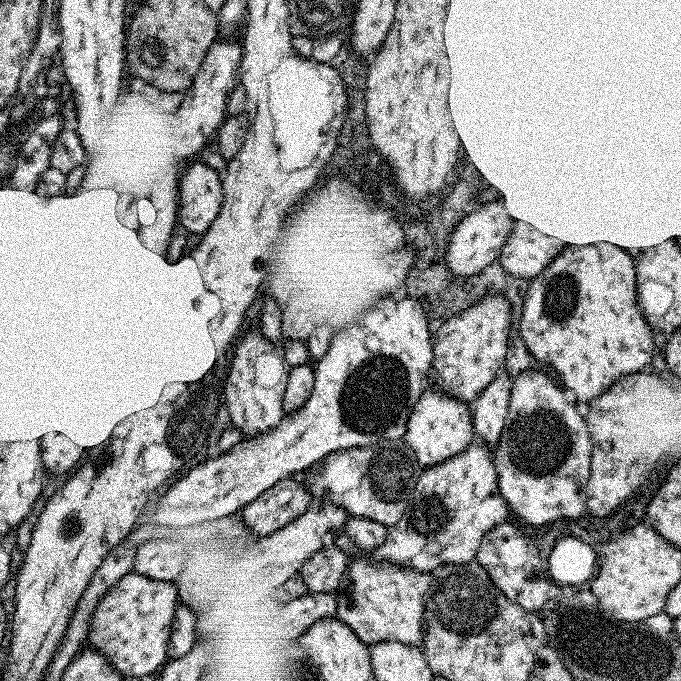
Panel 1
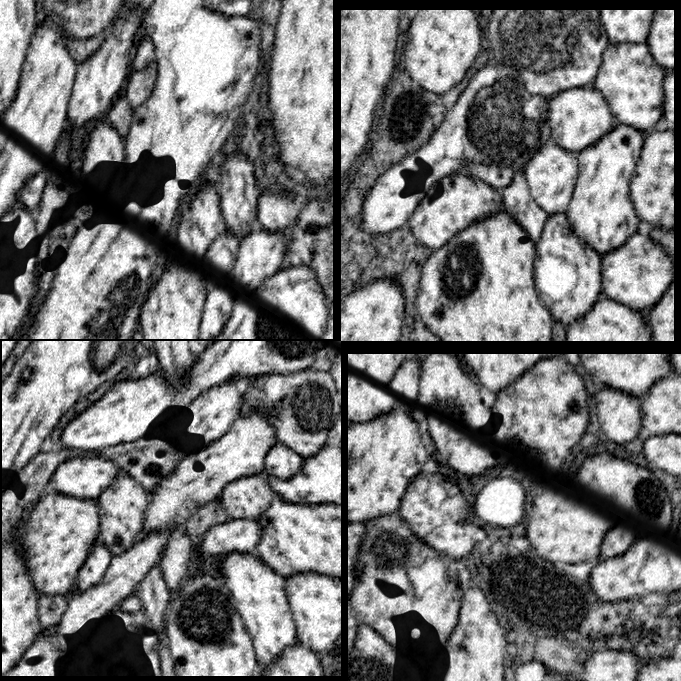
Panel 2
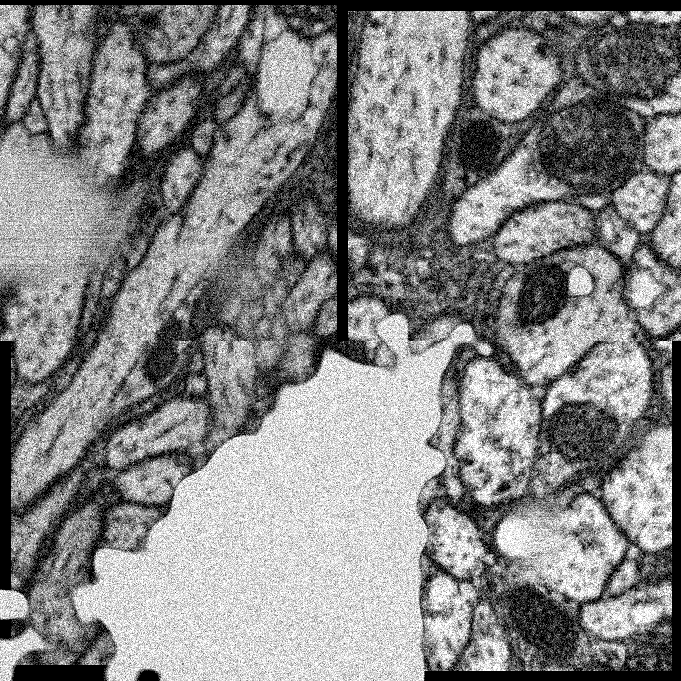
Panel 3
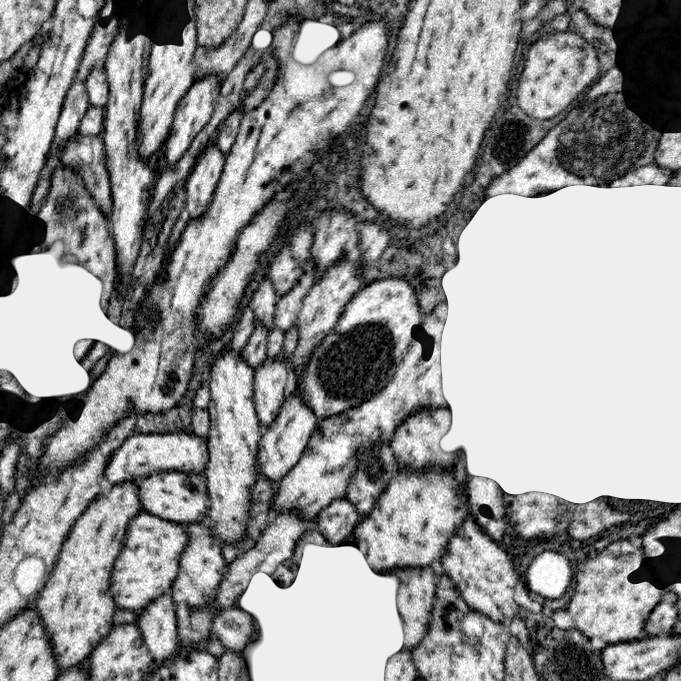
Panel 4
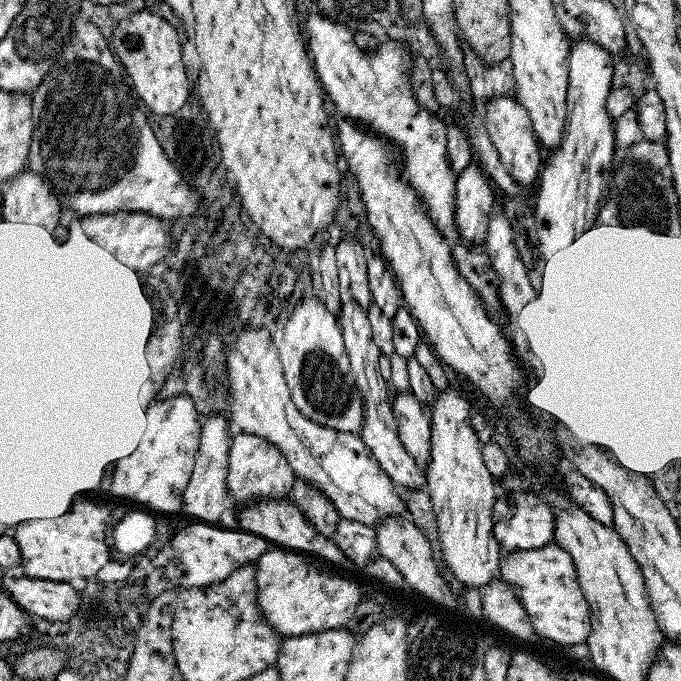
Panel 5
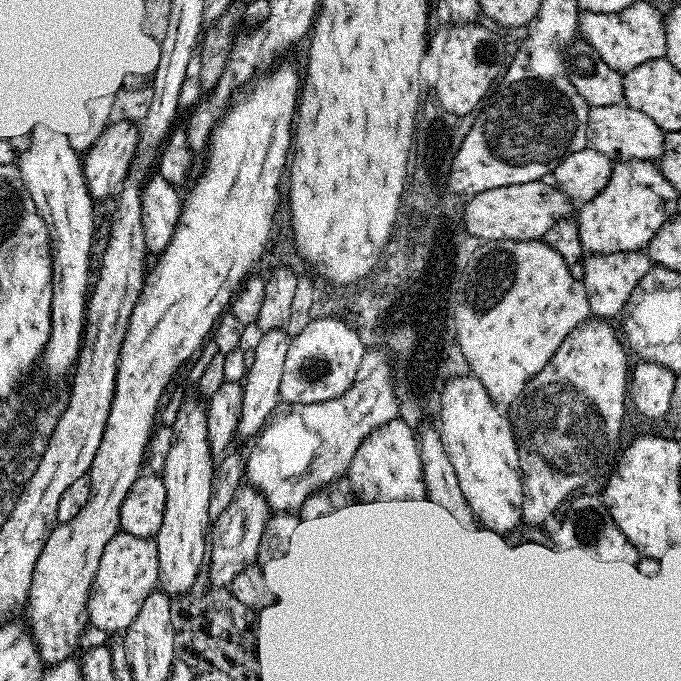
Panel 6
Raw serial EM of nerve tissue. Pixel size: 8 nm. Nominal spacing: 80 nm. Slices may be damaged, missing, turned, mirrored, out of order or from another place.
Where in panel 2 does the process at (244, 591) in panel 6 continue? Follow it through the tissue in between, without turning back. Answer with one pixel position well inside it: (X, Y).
(248, 498)

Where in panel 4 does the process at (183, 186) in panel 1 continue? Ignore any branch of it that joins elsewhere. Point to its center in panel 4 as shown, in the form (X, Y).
(203, 181)

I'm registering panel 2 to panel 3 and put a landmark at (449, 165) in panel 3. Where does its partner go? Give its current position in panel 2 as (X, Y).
(379, 143)

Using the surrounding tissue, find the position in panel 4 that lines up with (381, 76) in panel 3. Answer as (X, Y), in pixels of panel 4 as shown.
(419, 73)

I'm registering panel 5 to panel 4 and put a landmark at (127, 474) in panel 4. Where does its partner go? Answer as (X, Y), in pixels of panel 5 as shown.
(580, 511)

